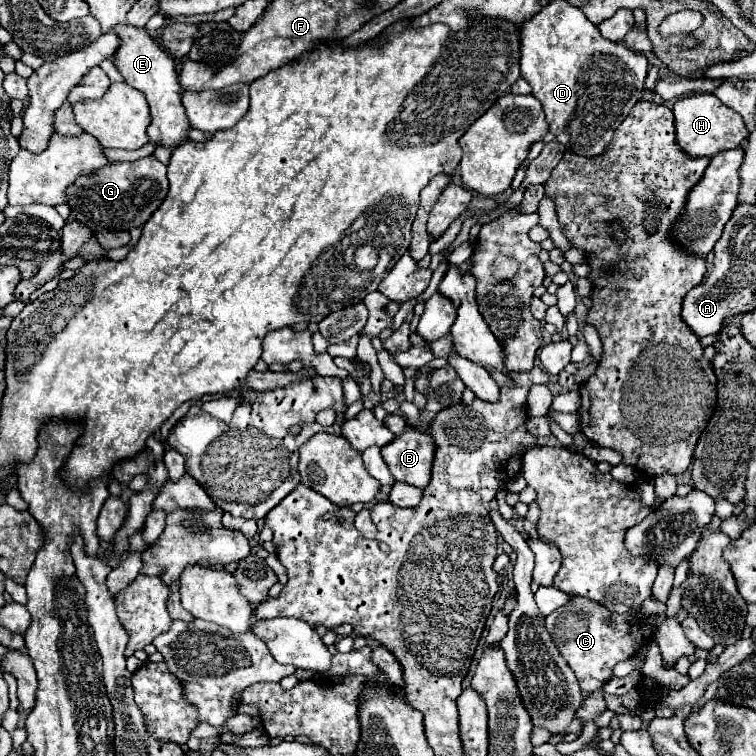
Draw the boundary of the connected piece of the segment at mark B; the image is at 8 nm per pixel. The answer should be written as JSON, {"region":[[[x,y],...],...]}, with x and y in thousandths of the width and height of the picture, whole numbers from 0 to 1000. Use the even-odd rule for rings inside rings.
{"region":[[[536,566],[530,577],[522,577],[520,585],[504,593],[504,603],[512,611],[522,635],[562,646],[570,632],[575,587],[570,577],[562,571],[552,571],[552,566]]]}

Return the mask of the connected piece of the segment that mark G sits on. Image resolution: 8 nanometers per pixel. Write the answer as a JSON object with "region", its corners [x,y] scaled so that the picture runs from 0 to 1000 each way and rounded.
{"region":[[[202,204],[179,214],[149,214],[118,233],[104,233],[91,246],[91,275],[99,291],[120,307],[152,307],[189,299],[208,272],[218,265],[224,251],[221,220]]]}

